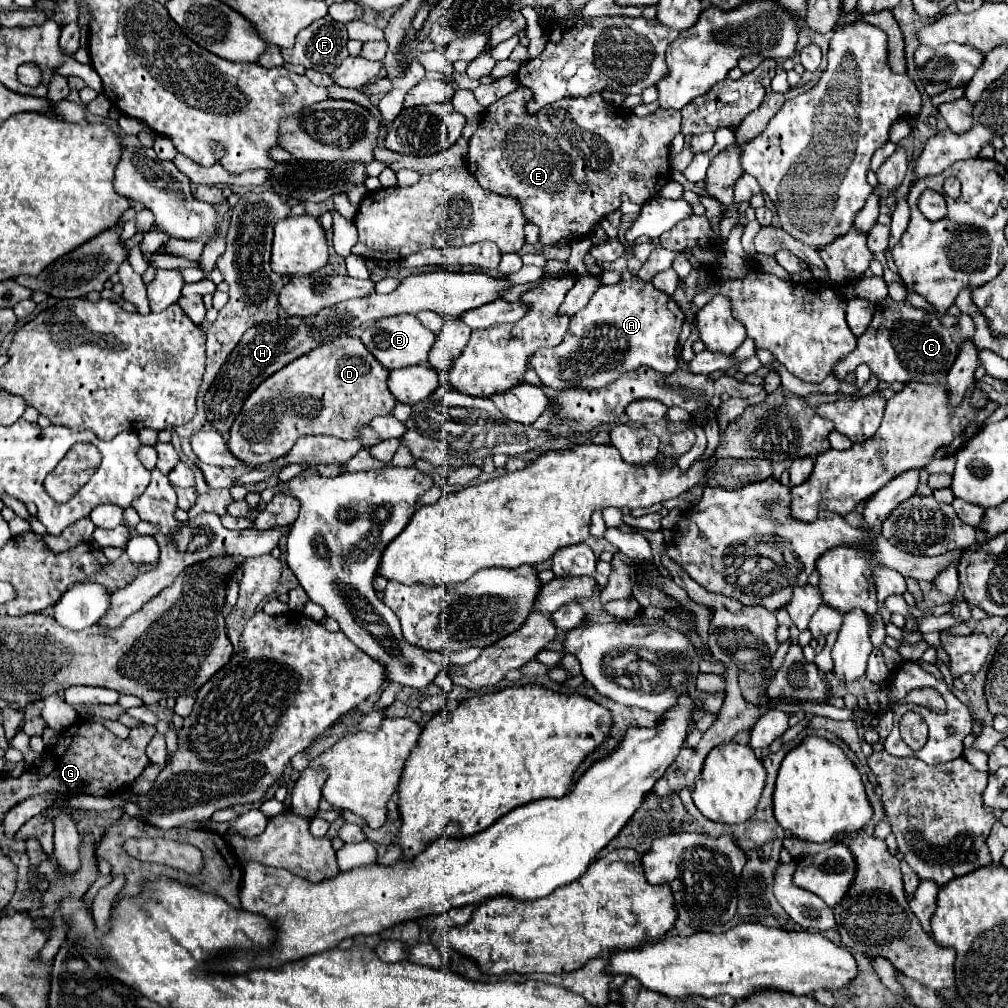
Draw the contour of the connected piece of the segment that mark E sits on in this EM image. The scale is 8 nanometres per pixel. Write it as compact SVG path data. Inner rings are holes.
M519 86L515 92L503 96L485 110L477 132L469 140L467 168L483 188L501 196L513 196L521 202L525 218L539 226L541 244L547 246L587 236L593 226L621 206L623 198L643 204L657 196L669 182L669 144L679 134L681 112L659 108L645 118L637 118L629 110L607 104L601 94L561 98L537 114L529 114L525 102L529 102L529 90Z

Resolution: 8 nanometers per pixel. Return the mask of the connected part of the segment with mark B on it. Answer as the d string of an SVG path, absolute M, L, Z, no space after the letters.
M399 314L393 318L381 318L381 320L365 326L363 334L361 334L361 342L377 358L377 362L381 362L381 366L385 366L387 370L393 370L393 368L405 368L405 366L425 362L429 356L429 350L435 344L435 334L431 330L427 330L417 320L417 316L413 316L413 314L401 316Z

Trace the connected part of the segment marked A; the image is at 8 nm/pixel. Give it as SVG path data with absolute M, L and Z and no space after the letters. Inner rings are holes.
M633 276L633 280L603 284L589 304L571 318L565 340L555 348L539 350L529 366L551 390L599 390L643 366L667 376L677 368L675 344L683 322L679 304L649 280Z

